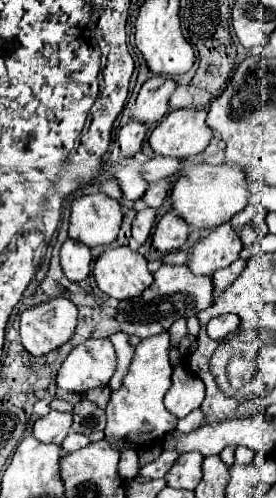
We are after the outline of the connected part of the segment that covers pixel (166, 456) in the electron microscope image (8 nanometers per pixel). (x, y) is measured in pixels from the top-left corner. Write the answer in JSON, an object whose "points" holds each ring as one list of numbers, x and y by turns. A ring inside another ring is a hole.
{"points":[[164,450,152,464,146,464,144,468,140,468,137,476,144,478,163,478,166,472,174,466,174,462,178,460,180,452,174,452,174,450]]}

